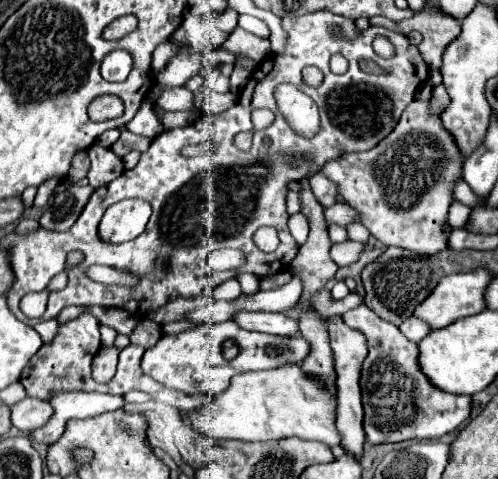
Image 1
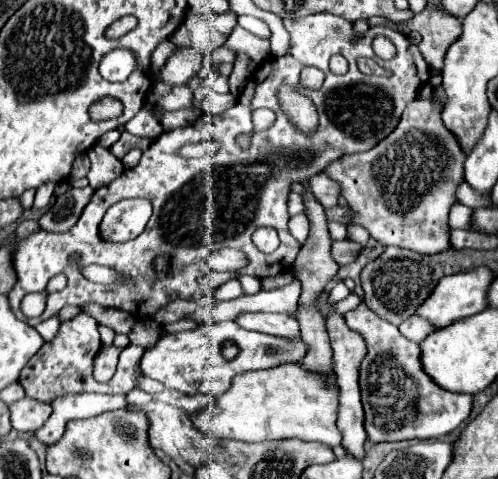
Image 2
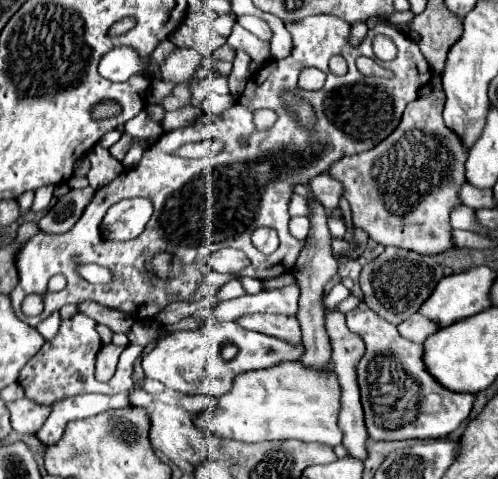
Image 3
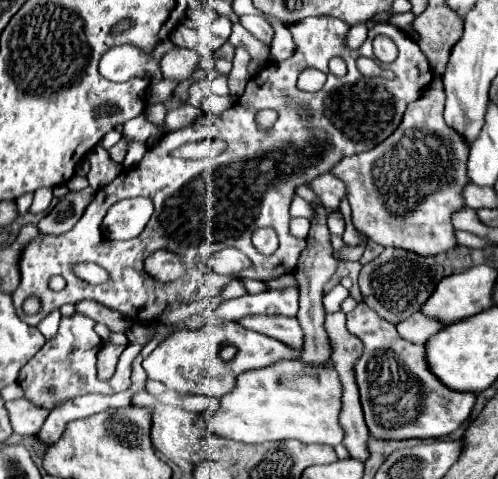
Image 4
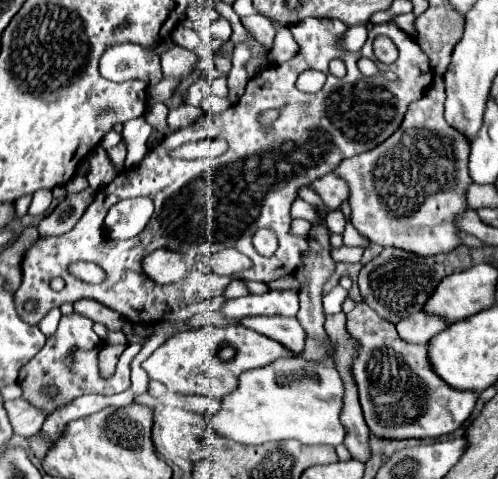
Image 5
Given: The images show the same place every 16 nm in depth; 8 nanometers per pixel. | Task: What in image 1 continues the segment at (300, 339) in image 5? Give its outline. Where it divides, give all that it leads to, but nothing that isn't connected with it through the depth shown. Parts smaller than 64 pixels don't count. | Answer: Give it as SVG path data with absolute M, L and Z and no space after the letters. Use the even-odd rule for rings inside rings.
M240 312L234 322L244 330L256 330L274 336L294 338L298 334L298 322L284 314L264 314L264 312Z

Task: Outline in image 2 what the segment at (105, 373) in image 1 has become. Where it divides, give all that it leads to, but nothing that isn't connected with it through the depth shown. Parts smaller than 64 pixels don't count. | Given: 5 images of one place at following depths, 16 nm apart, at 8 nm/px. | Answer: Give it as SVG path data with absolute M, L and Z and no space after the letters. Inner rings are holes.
M102 346L102 350L96 356L96 362L94 362L94 378L98 382L108 382L114 376L120 352L122 352L122 348L118 348L118 346Z

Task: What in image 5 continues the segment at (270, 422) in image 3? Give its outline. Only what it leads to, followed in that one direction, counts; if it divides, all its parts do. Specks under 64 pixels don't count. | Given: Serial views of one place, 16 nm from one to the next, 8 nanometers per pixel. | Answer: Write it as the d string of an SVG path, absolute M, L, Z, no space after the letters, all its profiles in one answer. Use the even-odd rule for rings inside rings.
M282 356L268 366L244 372L238 388L222 398L220 412L208 418L218 434L242 444L294 438L302 444L338 446L346 436L346 428L340 422L342 398L344 380L332 356L320 362L308 362L302 356Z

